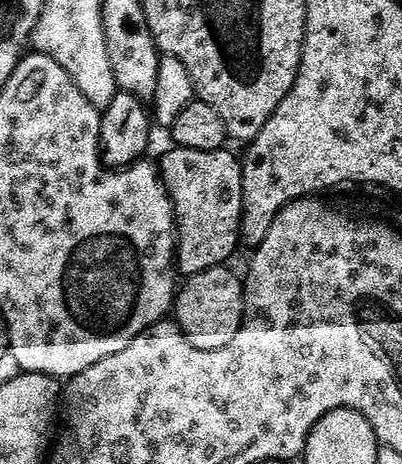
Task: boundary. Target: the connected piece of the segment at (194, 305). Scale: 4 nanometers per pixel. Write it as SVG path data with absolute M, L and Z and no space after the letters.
M232 267L206 268L197 270L186 284L180 285L175 296L175 323L188 338L191 346L199 350L226 348L239 334L245 320L245 285L242 277L232 272Z

